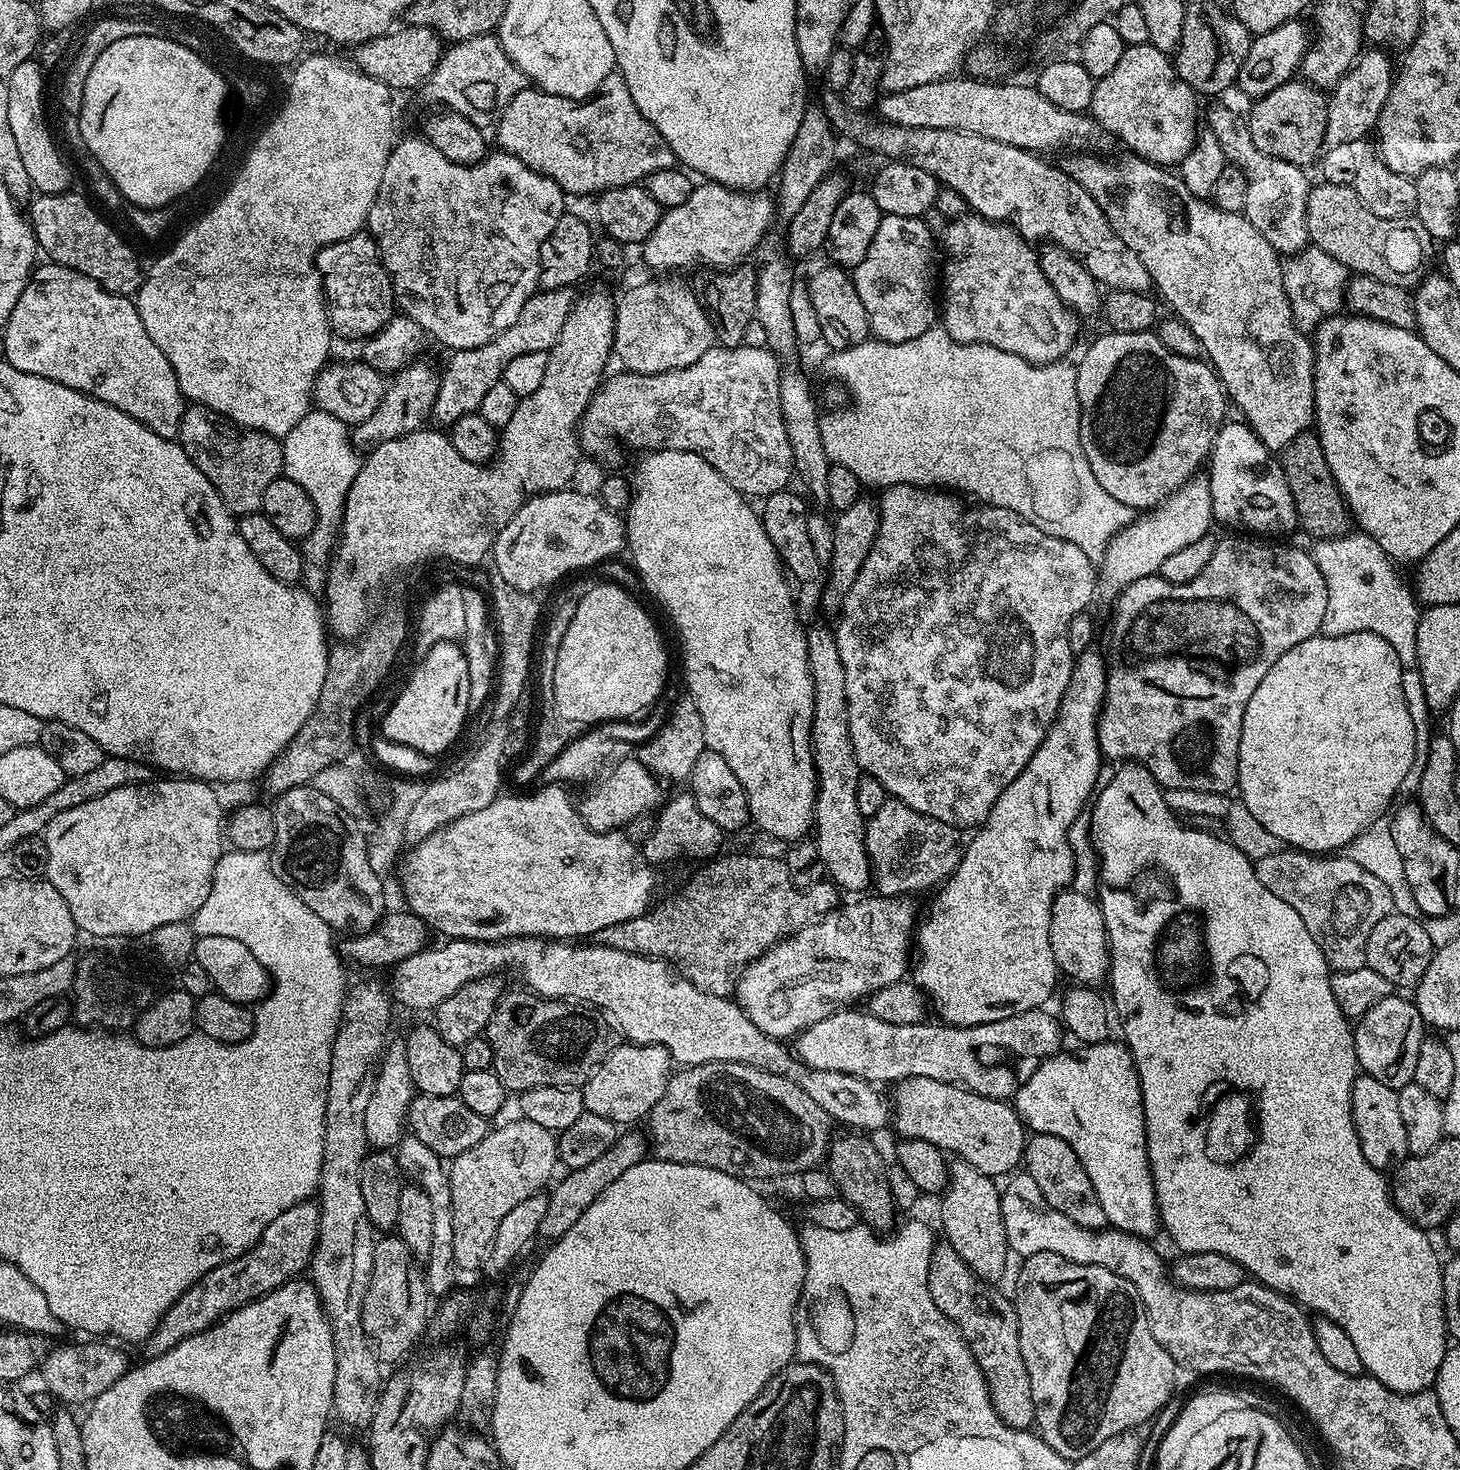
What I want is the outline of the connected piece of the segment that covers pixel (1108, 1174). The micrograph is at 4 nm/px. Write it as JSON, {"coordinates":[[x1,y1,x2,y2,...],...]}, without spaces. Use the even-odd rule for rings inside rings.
{"coordinates":[[1092,1042,1089,1048,1084,1048,1081,1052,1068,1052,1049,1056,1048,1059,1041,1059,1037,1068,1027,1083,1021,1083,1014,1095,1014,1107,1017,1116,1024,1121,1025,1125,1033,1133,1041,1132,1042,1134,1050,1134,1051,1136,1060,1136,1074,1150,1074,1154,1078,1154,1078,1158,1082,1162,1082,1166,1086,1170,1086,1174,1090,1174,1090,1182,1094,1186,1094,1194,1098,1194,1098,1202,1104,1211,1104,1219,1113,1229,1128,1232,1131,1236,1141,1238,1152,1238,1156,1228,1161,1227,1160,1211,1156,1209,1156,1188,1152,1185,1152,1167,1148,1165,1148,1131,1144,1125,1144,1105,1140,1102,1140,1079,1136,1073,1136,1063,1132,1060,1132,1053,1128,1051,1123,1043,1117,1044,1100,1044,1104,1042]]}

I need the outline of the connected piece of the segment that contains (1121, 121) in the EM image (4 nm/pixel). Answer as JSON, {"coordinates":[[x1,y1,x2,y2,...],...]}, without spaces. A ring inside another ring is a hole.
{"coordinates":[[1150,43,1129,44,1122,58,1118,58,1114,70,1096,81,1090,116,1099,127,1101,124,1110,135,1117,136,1129,148,1129,153,1157,166,1176,166,1186,158,1197,138,1196,98,1197,93,1179,75,1169,53,1158,50]]}

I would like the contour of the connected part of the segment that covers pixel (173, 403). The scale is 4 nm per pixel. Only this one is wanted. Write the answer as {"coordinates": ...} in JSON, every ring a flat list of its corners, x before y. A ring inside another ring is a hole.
{"coordinates":[[51,262,42,264,28,277,14,310,8,315,7,324,3,325,3,359,26,374,53,380,106,402,130,414,130,418,142,422,154,430,154,434,176,440,180,435,186,401,166,354,162,354,162,350,154,346,150,334,146,334,143,315,135,303,127,296,106,291,98,282,66,266]]}

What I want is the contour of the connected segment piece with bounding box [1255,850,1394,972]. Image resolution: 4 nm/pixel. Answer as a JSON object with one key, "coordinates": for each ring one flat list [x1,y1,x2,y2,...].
{"coordinates":[[1299,850,1284,851,1288,852,1268,852,1261,860,1257,859,1255,861,1258,882,1262,882,1262,886,1266,886,1266,890,1270,890,1270,894,1274,894,1274,898,1282,898,1282,902,1286,902,1286,906,1290,906,1290,910,1298,913,1298,918,1302,918,1306,930,1310,930,1310,938,1314,942,1318,942,1320,954,1328,959,1329,969,1337,972,1349,972,1350,970,1358,970,1365,967,1366,942,1370,938,1370,930,1374,930,1374,926,1378,926,1378,922,1382,922,1382,918,1391,916,1394,911,1392,899,1390,898,1390,890,1386,890,1386,886,1382,886,1381,880,1374,878,1374,874,1370,874,1370,870,1362,870,1362,866,1358,866,1358,862,1350,862,1348,857,1343,854,1313,854]]}

